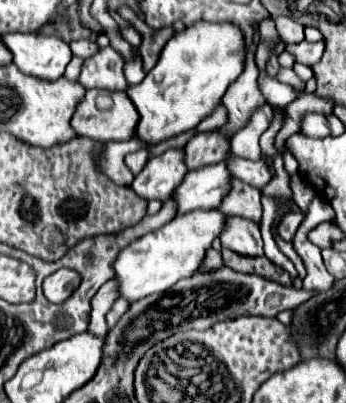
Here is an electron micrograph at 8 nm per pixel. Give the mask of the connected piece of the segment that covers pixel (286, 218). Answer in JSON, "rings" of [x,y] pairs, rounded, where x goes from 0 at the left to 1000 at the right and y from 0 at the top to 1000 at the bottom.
{"rings":[[[870,511],[870,526],[835,526],[824,531],[801,561],[801,578],[829,600],[847,596],[850,581],[890,526],[890,511]]]}

